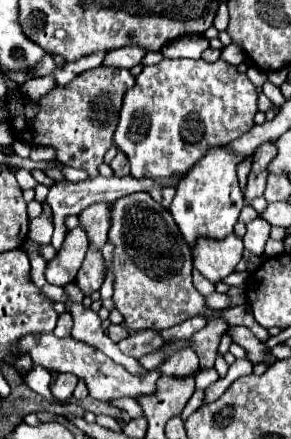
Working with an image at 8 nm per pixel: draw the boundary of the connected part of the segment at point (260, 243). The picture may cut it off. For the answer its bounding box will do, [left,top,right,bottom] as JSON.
[244,216,270,256]

